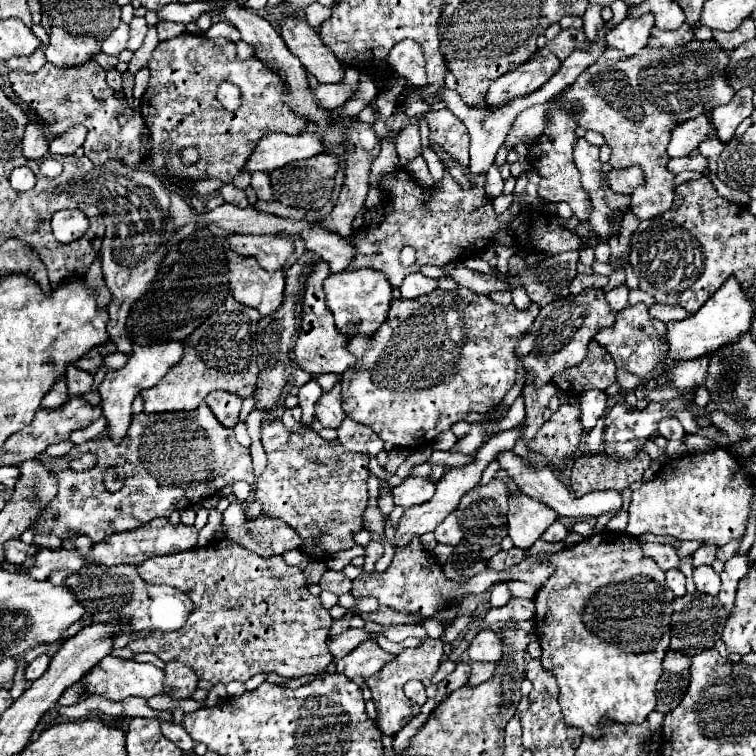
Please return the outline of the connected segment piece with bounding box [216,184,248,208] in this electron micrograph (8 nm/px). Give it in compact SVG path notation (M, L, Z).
M226 184L226 186L220 188L216 194L224 196L226 202L230 202L230 204L234 204L234 206L238 206L238 208L246 208L246 206L248 206L248 198L246 198L244 190L236 188L234 184Z

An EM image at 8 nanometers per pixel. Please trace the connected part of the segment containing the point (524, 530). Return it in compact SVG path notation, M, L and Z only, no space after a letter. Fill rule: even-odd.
M522 492L510 494L508 502L508 536L512 538L514 546L522 550L528 550L558 518L552 508L530 496L524 496Z

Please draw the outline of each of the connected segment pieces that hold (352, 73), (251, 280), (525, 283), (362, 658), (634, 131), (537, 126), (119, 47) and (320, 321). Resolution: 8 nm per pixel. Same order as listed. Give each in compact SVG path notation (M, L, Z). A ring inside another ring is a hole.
M352 66L346 70L342 84L318 84L316 88L312 88L314 102L326 112L340 108L346 102L346 98L350 96L350 92L356 90L358 76L360 76L360 72L356 72L356 68Z
M242 258L240 264L236 264L234 268L230 268L230 290L236 302L252 306L260 312L260 316L268 316L270 312L274 312L284 298L284 270L276 270L276 272L268 272L264 268L258 266L258 262L254 258Z
M578 250L550 256L538 262L534 268L528 266L524 258L512 256L508 260L508 274L504 276L504 280L508 282L510 288L522 286L534 304L546 306L570 294L568 288L570 280L574 280L576 276L576 264Z
M374 638L362 642L358 648L354 648L354 652L350 652L346 658L336 660L338 672L348 676L348 678L356 678L356 676L372 676L376 674L386 662L394 660L396 654L384 652L378 642Z
M692 40L674 50L642 48L636 56L612 60L600 56L578 80L560 94L562 100L582 102L582 110L574 112L578 126L600 132L612 148L610 164L626 168L638 164L646 174L646 184L632 194L632 212L638 220L650 220L666 212L674 200L674 174L668 172L666 146L670 132L682 120L700 116L720 104L732 100L734 90L726 84L724 68L728 52L722 52L714 40Z
M550 102L534 106L534 108L526 108L524 112L520 112L504 140L504 148L512 150L518 142L528 142L534 140L542 134L542 128L546 128L546 108L550 106Z
M120 24L102 44L102 52L108 54L108 56L118 56L124 48L126 48L126 42L128 42L128 24Z
M316 258L314 260L314 266L308 274L308 280L306 280L306 288L304 288L304 300L302 300L302 328L300 328L300 336L296 340L296 346L294 346L294 362L304 370L308 372L312 378L320 376L320 374L342 374L344 370L350 368L350 364L354 364L354 356L348 352L346 344L348 340L338 334L336 330L336 324L334 324L334 318L330 314L324 314L322 316L322 296L324 296L324 290L322 290L322 282L324 278L330 274L330 264L322 258Z

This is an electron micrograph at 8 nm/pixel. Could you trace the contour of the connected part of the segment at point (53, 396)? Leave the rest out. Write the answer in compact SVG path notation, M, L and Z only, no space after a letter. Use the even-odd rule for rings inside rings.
M60 376L60 380L54 382L54 386L50 388L50 392L42 398L42 406L44 408L56 408L62 406L68 400L68 390L66 390L66 378Z

